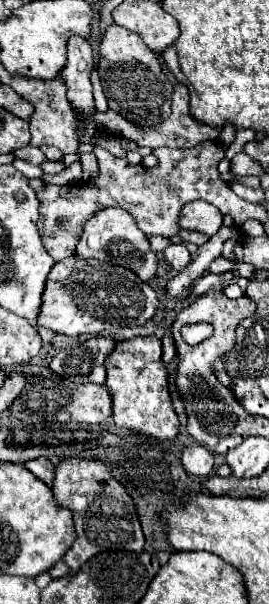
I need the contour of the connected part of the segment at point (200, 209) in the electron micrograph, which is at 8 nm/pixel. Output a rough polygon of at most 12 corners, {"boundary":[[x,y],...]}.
{"boundary":[[190,202],[180,228],[214,236],[222,214],[208,202]]}

